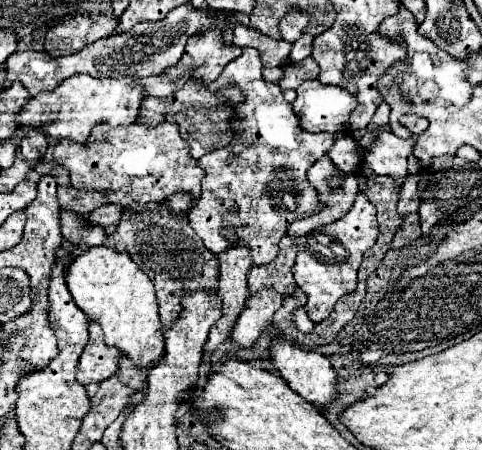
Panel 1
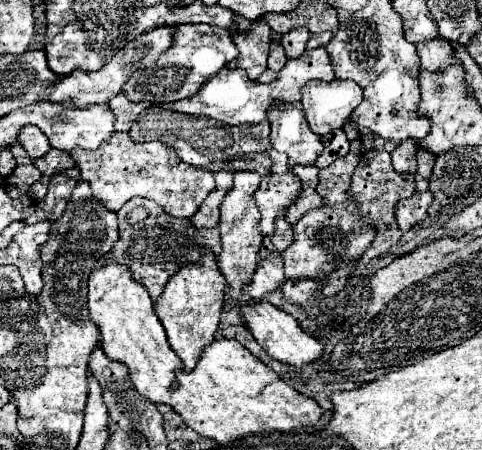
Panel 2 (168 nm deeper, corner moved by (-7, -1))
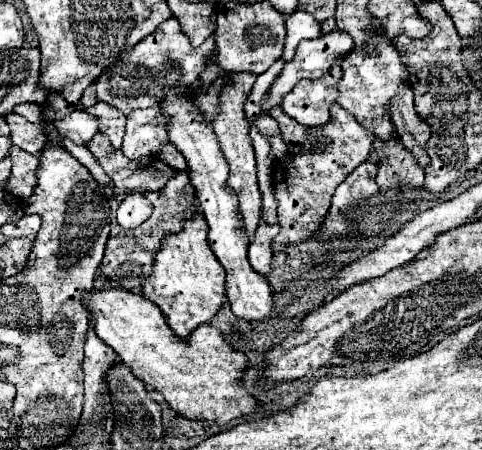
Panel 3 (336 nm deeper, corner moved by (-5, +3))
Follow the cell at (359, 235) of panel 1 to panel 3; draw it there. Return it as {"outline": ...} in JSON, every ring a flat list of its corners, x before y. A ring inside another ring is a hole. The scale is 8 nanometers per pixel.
{"outline":[[340,104,330,106,330,120,324,126,314,126,306,130,306,136,300,140,304,152,286,154,280,160,272,162,274,176,274,194,278,202,278,220,280,232,274,236,272,248,282,250,302,242,308,232,316,232,324,222,334,188,346,180,346,176,362,164,374,146,374,134,366,132,350,112,346,112]]}

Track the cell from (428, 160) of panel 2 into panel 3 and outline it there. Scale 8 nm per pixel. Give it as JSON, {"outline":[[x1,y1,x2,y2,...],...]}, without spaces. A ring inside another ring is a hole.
{"outline":[[400,86,396,90,396,98,392,98,392,122,402,138,402,144,416,154,418,162,422,166,428,162,426,156,426,140,430,138,430,128,420,122,420,118,414,112,414,102,412,102,412,90,410,86]]}

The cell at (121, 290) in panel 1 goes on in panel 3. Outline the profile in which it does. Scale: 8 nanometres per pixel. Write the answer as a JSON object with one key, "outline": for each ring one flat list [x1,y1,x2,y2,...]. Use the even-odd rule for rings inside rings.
{"outline":[[116,284,100,292,90,292,86,306,94,316,96,334,114,348,136,378,142,378,158,390,178,414,224,426,234,418,262,410,262,406,246,394,246,388,240,386,240,376,246,372,246,356,230,348,216,328,202,324,182,340,170,330,166,316,154,302]]}

